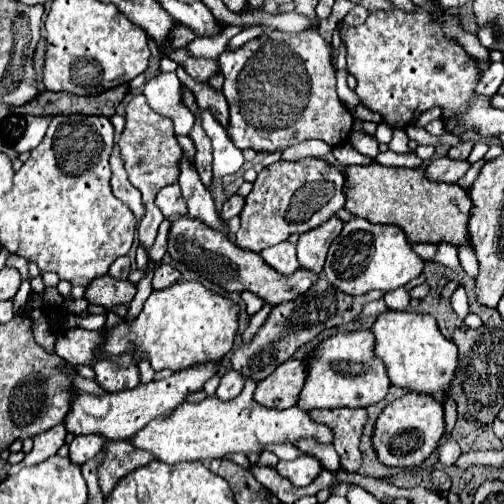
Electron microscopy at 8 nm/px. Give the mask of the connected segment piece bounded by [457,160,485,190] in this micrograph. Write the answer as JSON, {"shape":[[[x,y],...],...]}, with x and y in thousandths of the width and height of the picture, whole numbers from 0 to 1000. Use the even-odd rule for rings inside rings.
{"shape":[[[950,317],[950,321],[942,321],[919,349],[915,349],[915,357],[907,361],[919,377],[931,377],[931,369],[942,361],[942,353],[950,349],[950,337],[954,337],[954,329],[962,325],[962,317]]]}

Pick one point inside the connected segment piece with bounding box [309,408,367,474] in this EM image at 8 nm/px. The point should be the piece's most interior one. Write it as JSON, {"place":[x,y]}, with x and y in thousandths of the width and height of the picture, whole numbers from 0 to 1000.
{"place":[687,841]}

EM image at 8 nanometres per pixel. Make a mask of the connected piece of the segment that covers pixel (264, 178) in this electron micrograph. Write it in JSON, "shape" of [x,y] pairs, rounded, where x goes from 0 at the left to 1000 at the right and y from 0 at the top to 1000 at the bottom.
{"shape":[[[629,313],[546,321],[510,345],[502,377],[486,393],[466,484],[482,496],[518,500],[530,488],[569,476],[577,464],[601,464],[637,448],[681,409],[681,349],[669,329],[653,329]]]}

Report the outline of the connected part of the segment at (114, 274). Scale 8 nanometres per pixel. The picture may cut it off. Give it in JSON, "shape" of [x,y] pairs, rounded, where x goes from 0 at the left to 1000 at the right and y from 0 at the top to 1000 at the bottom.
{"shape":[[[252,508],[232,512],[232,516],[220,524],[220,532],[216,532],[212,544],[216,544],[220,552],[256,552],[256,512],[252,512]]]}

